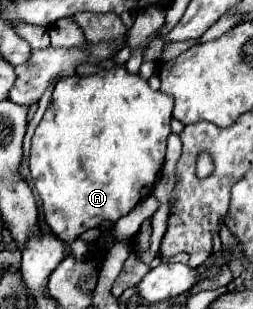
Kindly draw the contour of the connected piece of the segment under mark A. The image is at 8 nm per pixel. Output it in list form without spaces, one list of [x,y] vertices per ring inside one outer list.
[[[124,66],[92,76],[74,74],[56,84],[50,106],[32,136],[30,174],[42,200],[44,220],[60,240],[74,242],[88,228],[96,228],[106,220],[116,222],[134,210],[146,190],[152,190],[166,154],[172,104],[170,94],[154,92],[146,80],[138,74],[128,74]]]

